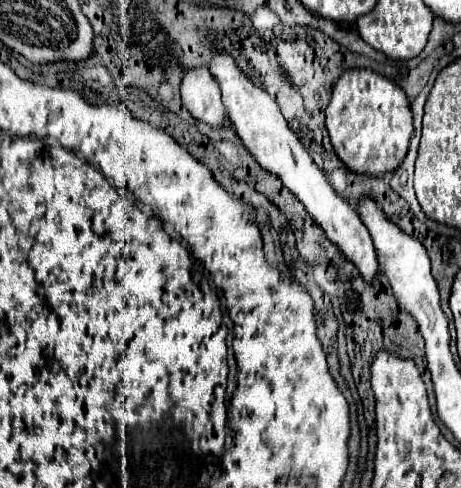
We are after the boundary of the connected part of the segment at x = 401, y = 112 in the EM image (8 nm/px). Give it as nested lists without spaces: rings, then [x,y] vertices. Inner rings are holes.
[[[370,69],[344,71],[332,89],[332,99],[324,115],[336,155],[350,171],[384,175],[404,161],[414,133],[412,111],[402,87],[384,75]]]

